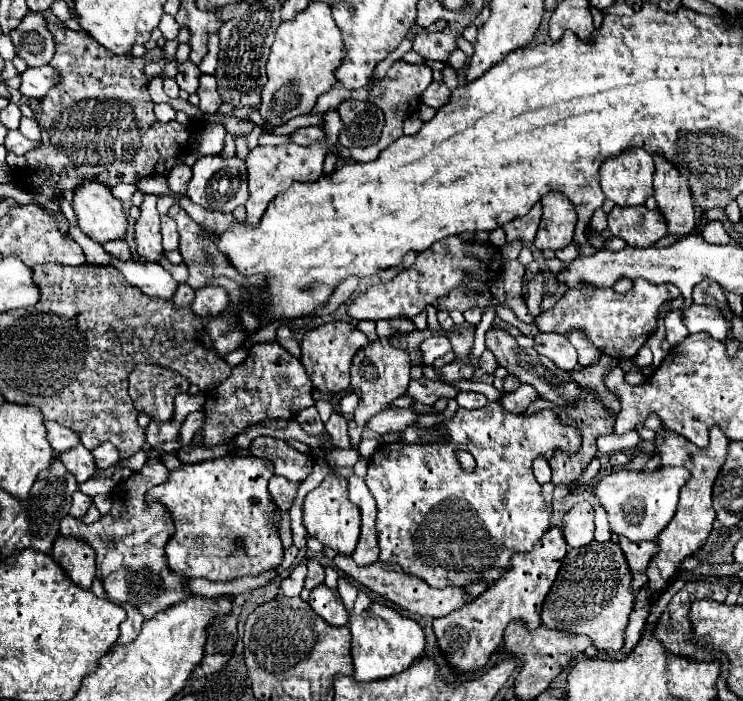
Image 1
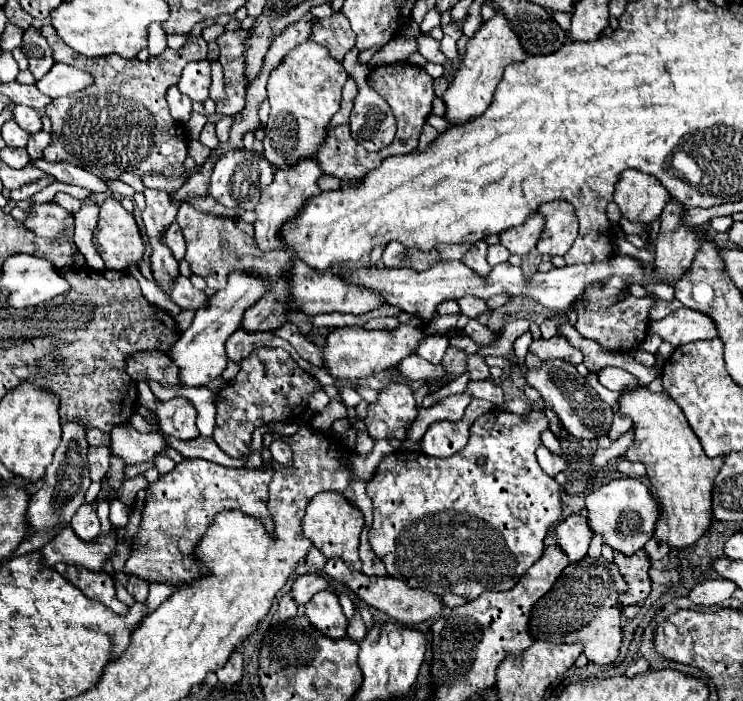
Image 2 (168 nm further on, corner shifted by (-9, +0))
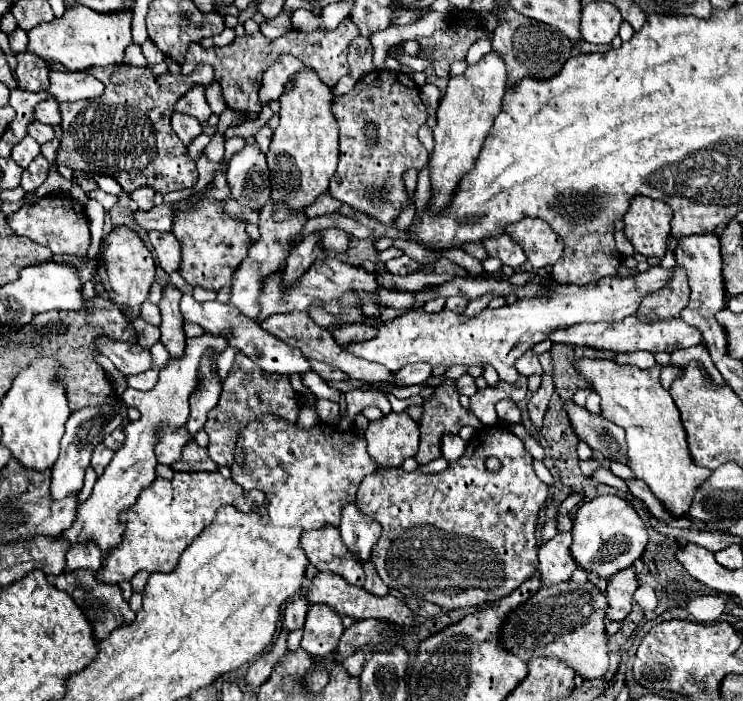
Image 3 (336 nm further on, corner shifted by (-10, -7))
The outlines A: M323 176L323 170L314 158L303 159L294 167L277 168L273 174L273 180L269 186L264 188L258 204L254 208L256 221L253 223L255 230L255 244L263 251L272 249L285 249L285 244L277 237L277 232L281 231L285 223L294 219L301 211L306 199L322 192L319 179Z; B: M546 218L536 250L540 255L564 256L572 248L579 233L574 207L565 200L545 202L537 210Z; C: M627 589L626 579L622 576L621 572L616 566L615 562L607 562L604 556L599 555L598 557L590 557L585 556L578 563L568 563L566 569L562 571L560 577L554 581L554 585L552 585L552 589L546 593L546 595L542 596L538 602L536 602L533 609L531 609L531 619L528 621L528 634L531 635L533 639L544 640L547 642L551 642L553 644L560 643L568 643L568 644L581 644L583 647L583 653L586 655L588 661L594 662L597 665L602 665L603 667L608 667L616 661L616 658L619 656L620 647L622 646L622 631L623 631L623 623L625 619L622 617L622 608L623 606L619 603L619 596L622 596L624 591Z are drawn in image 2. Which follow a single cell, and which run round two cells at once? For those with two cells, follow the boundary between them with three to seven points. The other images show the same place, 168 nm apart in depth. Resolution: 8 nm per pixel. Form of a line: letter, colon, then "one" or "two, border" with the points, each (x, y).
A: one
B: one
C: one

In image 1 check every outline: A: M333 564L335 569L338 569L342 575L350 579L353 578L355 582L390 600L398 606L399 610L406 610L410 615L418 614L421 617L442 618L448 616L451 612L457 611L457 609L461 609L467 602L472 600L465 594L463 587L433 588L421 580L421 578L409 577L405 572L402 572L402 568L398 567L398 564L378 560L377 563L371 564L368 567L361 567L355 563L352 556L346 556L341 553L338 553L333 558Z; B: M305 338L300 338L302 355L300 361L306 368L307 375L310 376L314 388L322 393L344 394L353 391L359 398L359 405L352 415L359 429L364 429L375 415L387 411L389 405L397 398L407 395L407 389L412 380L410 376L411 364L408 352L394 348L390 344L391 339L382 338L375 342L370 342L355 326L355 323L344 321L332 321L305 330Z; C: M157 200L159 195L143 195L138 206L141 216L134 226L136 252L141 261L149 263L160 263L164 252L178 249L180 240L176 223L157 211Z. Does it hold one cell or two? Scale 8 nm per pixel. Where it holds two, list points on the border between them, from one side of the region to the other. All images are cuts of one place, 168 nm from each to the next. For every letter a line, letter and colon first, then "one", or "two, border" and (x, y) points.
A: one
B: two, border (371, 342), (368, 346), (361, 349), (351, 362), (349, 368), (349, 387), (351, 389)
C: two, border (160, 215), (159, 229), (161, 246), (164, 251)

